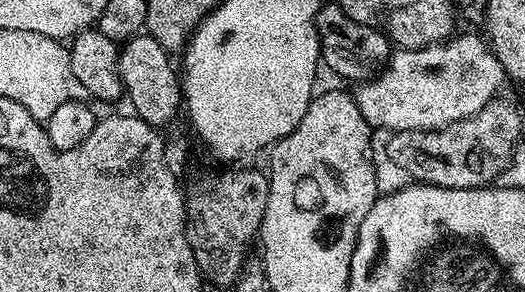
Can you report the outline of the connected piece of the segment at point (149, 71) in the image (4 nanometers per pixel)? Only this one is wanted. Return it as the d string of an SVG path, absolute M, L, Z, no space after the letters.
M147 33L137 35L133 39L126 39L120 48L119 77L123 81L125 90L124 98L129 98L132 114L147 121L152 127L164 128L164 123L169 123L183 107L183 92L178 68L173 68L170 52L155 41Z

